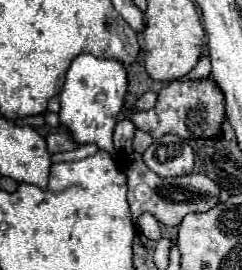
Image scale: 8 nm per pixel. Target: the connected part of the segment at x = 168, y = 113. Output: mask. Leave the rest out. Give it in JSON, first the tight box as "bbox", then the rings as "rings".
{"bbox":[124,78,226,140],"rings":[[[210,78],[202,80],[174,80],[166,84],[160,94],[154,108],[144,112],[124,112],[130,116],[134,126],[146,134],[150,134],[154,140],[162,138],[164,134],[176,134],[184,140],[188,138],[212,138],[216,130],[220,130],[220,122],[226,120],[226,106],[224,106],[224,94]]]}

